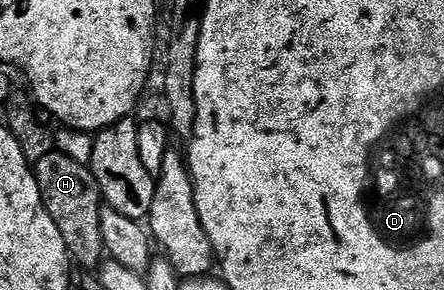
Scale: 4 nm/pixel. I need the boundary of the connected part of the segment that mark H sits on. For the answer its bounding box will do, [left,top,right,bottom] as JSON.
[33,149,106,269]

